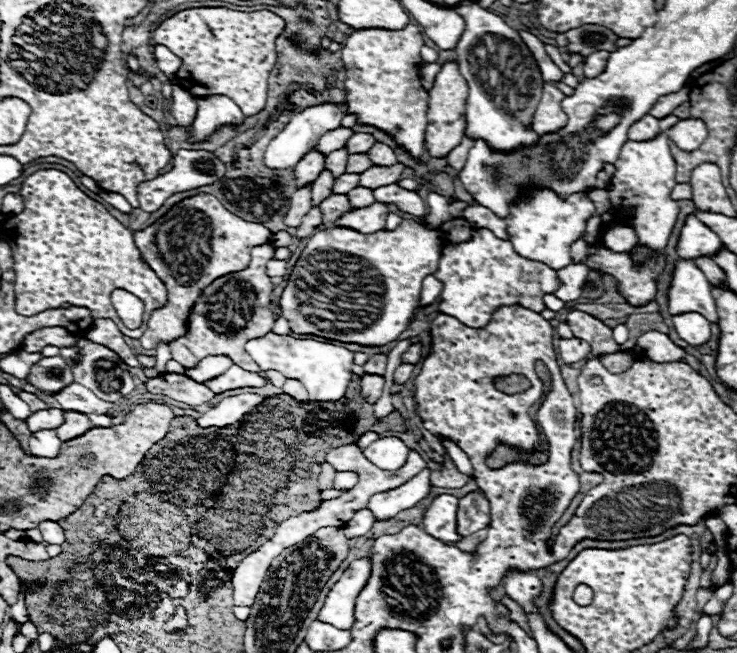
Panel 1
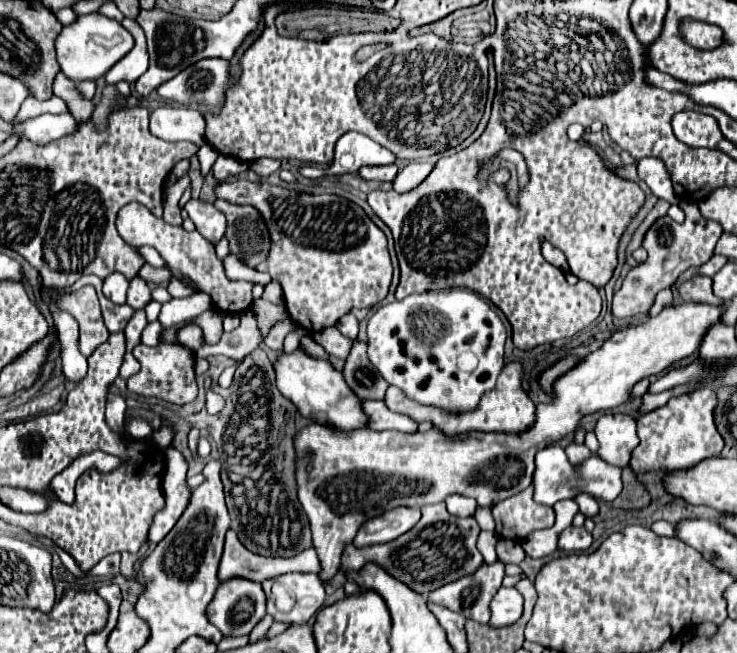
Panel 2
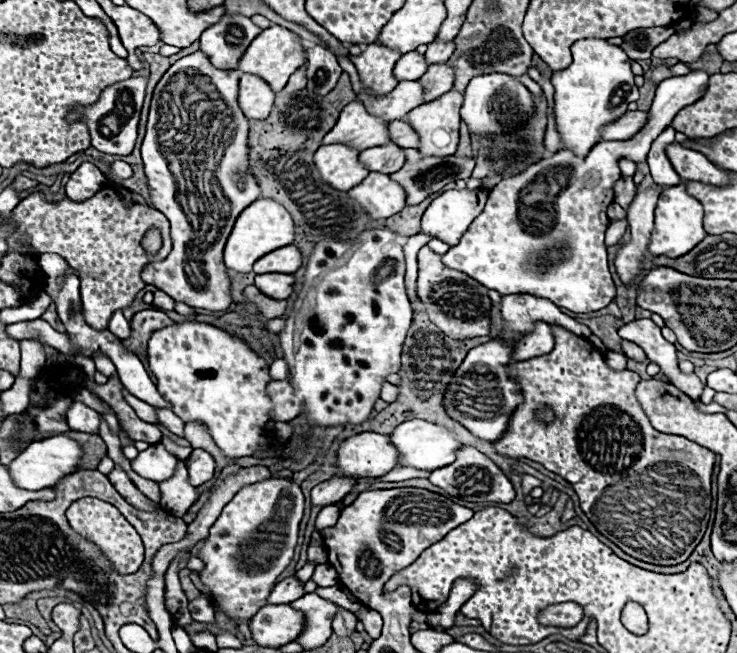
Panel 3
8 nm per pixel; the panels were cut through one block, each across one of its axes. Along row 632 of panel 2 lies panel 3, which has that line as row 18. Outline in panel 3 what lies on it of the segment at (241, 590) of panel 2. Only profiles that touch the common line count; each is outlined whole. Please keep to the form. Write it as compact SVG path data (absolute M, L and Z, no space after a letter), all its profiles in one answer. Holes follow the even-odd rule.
M222 16L222 20L200 36L200 50L220 70L238 70L246 46L260 34L260 28L244 16Z

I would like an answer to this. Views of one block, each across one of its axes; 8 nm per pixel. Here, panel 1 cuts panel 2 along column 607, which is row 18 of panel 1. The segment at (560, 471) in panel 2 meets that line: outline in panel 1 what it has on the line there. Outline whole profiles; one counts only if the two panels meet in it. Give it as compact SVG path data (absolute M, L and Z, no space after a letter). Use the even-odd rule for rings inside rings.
M462 2L456 12L466 22L464 34L456 44L458 68L468 82L466 134L484 138L496 150L512 150L518 144L536 142L538 134L528 126L528 110L536 110L544 80L532 52L514 28L494 12L478 6L478 2Z

